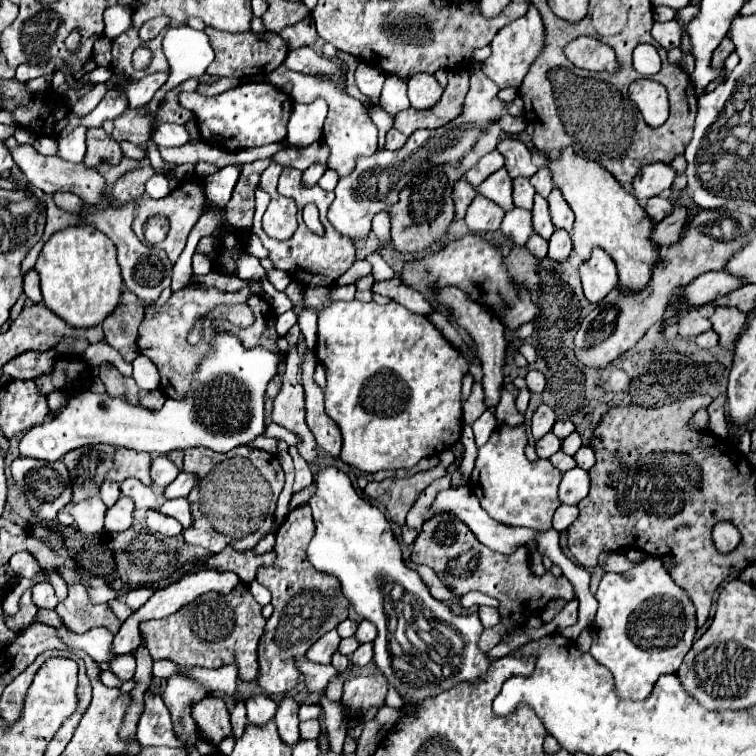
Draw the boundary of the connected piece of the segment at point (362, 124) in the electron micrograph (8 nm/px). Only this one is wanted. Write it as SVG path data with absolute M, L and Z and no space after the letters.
M284 64L278 66L272 74L268 74L268 82L278 86L278 88L282 88L284 82L292 82L294 88L292 88L290 96L294 98L294 102L296 100L310 100L312 102L316 96L322 96L328 102L328 116L326 116L326 122L324 122L324 138L322 140L330 148L326 168L334 170L338 176L348 176L352 172L358 156L372 156L378 150L378 128L370 120L362 102L348 96L346 92L338 90L332 82L324 82L324 80L318 80L314 76L292 72Z

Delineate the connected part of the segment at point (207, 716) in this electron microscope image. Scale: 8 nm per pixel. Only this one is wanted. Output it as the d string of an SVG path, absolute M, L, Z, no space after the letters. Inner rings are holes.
M206 696L202 702L194 704L192 708L192 718L200 726L200 732L204 738L218 746L224 738L232 736L232 726L230 726L230 714L226 710L224 700Z

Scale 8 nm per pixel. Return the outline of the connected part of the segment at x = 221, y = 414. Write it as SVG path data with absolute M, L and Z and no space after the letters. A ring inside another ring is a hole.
M220 326L212 328L216 334L210 340L210 350L196 366L184 400L168 398L158 412L152 412L142 404L128 402L126 396L112 398L106 392L84 392L82 396L70 398L68 408L60 416L30 428L20 440L20 454L54 462L74 448L100 442L158 454L198 446L224 454L236 446L250 444L266 430L266 388L278 374L282 356L260 346L246 348L236 336L228 334Z

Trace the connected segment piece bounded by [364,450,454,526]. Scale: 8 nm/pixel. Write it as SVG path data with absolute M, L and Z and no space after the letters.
M444 450L438 454L438 460L440 460L438 466L434 466L426 472L418 472L410 478L402 478L402 480L386 478L382 482L368 482L364 492L366 492L366 496L370 496L372 500L378 500L388 510L390 520L394 524L402 526L408 510L418 500L420 492L424 488L428 488L434 480L448 474L448 466L454 462L454 452Z

